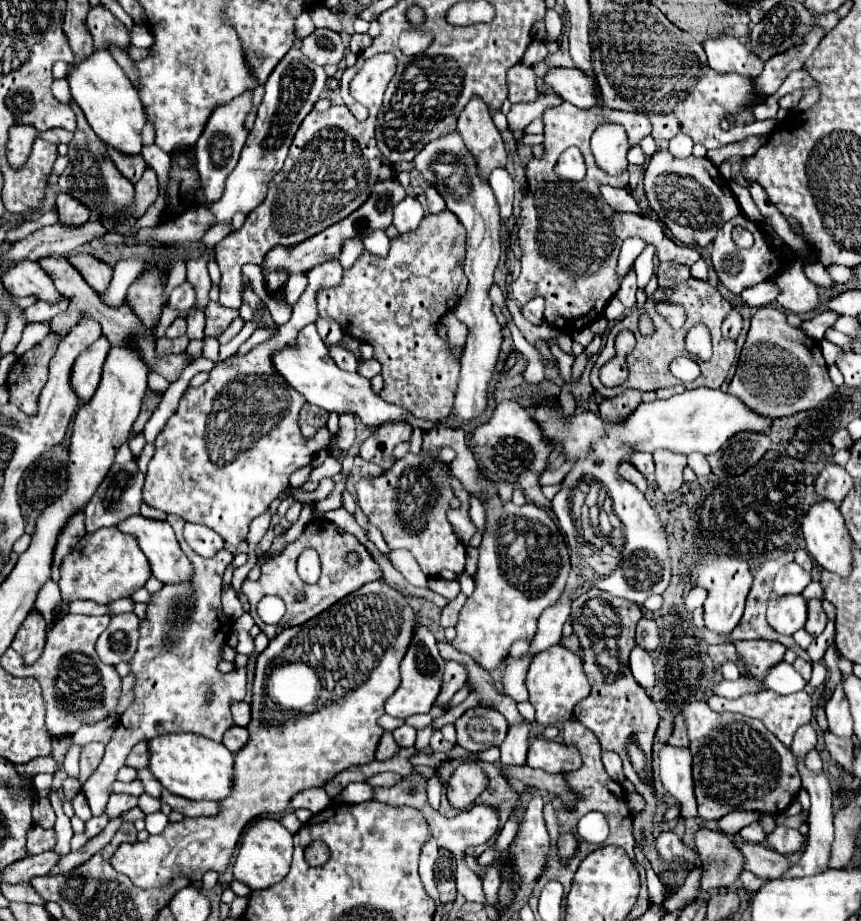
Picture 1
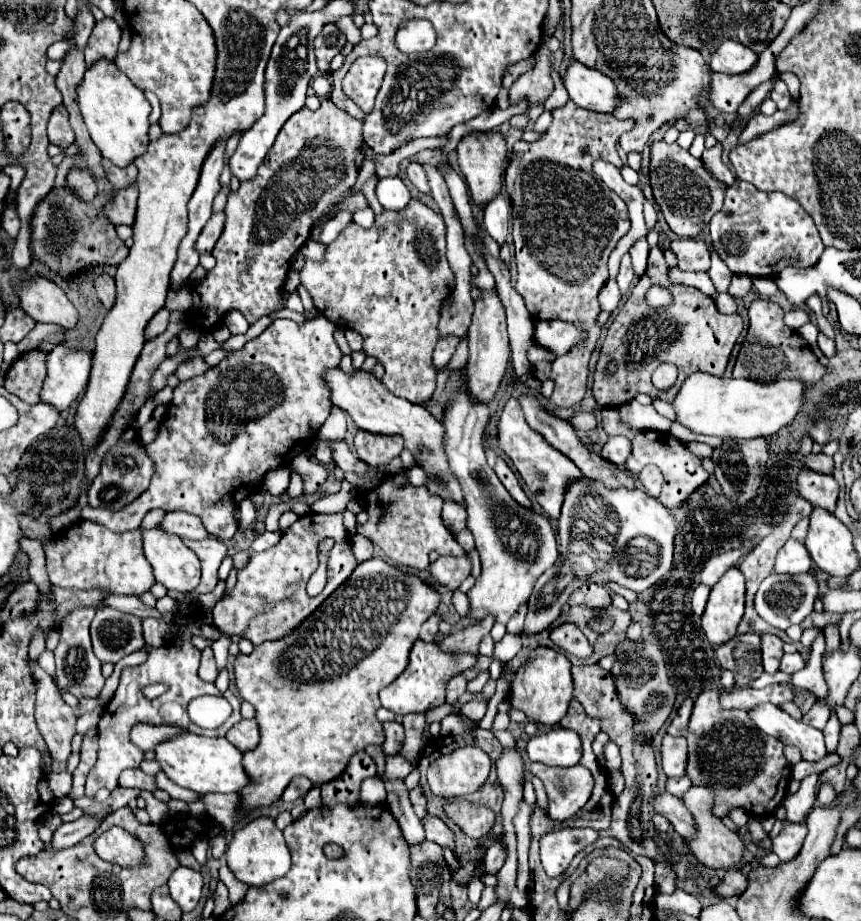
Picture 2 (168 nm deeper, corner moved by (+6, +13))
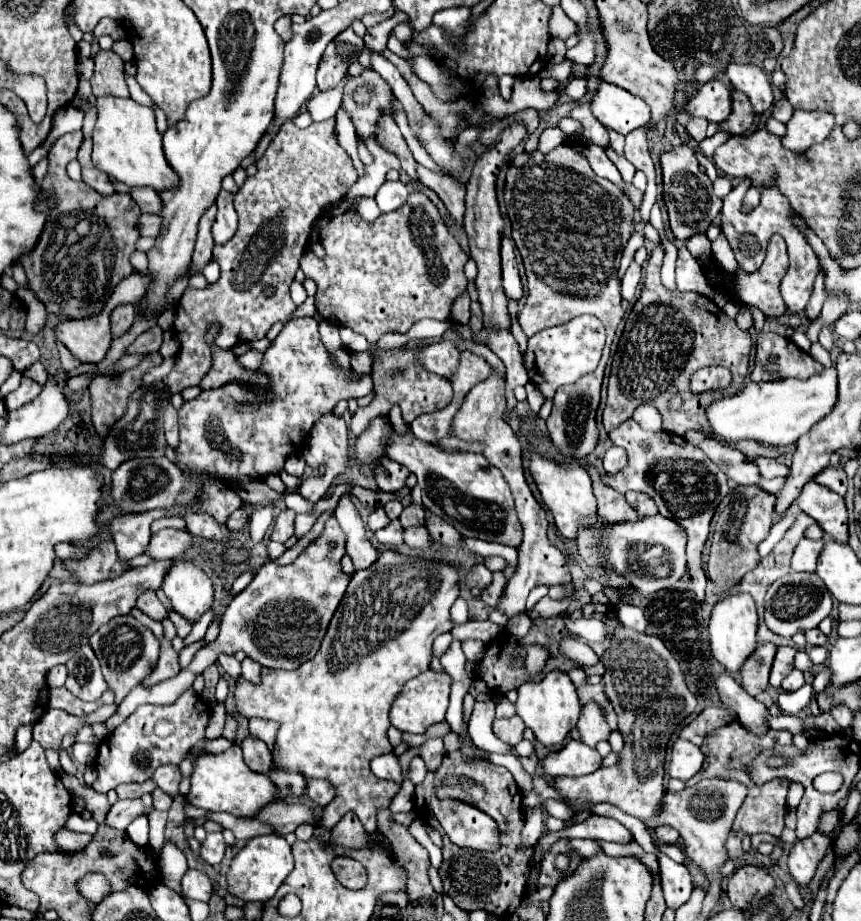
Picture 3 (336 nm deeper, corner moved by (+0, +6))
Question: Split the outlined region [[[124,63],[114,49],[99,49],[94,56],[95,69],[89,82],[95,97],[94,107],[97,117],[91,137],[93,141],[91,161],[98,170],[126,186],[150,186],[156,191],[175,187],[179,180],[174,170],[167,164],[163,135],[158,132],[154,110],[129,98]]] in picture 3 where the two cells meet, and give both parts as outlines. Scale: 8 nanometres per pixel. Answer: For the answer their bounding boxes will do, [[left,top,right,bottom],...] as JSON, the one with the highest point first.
[[90,49,129,97],[93,97,178,190]]

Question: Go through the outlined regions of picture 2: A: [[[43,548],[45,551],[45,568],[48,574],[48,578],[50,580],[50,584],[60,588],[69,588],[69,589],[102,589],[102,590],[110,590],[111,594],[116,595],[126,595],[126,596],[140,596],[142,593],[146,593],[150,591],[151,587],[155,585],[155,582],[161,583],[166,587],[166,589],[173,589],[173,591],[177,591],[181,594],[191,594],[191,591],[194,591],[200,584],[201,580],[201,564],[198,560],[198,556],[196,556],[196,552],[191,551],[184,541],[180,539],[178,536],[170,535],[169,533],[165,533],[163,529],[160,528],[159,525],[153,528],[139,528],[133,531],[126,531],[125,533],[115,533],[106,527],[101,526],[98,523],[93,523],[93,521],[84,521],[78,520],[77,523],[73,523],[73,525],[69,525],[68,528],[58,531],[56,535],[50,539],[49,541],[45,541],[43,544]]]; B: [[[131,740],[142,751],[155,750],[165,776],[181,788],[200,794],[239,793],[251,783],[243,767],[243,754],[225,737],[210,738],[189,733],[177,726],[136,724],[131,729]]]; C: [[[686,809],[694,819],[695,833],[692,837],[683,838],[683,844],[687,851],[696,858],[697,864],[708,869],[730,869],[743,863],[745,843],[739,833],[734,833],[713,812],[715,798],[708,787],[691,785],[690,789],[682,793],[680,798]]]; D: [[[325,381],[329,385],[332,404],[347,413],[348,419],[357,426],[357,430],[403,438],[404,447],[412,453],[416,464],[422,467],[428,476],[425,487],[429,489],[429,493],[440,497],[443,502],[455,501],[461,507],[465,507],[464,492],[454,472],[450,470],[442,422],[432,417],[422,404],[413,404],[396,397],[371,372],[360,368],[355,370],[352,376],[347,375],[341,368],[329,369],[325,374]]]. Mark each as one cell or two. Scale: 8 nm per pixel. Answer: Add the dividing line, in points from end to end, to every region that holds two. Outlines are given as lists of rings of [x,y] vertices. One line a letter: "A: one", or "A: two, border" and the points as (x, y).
A: two, border (141, 528), (140, 535), (142, 537), (143, 555), (152, 569), (155, 581)
B: two, border (185, 732), (168, 740), (161, 741), (155, 749)
C: one
D: one

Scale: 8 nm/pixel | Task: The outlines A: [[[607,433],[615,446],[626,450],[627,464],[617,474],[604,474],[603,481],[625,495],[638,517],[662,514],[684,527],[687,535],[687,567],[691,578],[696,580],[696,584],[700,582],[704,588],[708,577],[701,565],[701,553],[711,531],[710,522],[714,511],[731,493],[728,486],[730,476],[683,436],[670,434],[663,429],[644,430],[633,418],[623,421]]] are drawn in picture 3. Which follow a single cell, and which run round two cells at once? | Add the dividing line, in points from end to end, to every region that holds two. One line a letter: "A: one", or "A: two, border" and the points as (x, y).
A: two, border (625, 495), (630, 490), (644, 491), (653, 499), (659, 513)

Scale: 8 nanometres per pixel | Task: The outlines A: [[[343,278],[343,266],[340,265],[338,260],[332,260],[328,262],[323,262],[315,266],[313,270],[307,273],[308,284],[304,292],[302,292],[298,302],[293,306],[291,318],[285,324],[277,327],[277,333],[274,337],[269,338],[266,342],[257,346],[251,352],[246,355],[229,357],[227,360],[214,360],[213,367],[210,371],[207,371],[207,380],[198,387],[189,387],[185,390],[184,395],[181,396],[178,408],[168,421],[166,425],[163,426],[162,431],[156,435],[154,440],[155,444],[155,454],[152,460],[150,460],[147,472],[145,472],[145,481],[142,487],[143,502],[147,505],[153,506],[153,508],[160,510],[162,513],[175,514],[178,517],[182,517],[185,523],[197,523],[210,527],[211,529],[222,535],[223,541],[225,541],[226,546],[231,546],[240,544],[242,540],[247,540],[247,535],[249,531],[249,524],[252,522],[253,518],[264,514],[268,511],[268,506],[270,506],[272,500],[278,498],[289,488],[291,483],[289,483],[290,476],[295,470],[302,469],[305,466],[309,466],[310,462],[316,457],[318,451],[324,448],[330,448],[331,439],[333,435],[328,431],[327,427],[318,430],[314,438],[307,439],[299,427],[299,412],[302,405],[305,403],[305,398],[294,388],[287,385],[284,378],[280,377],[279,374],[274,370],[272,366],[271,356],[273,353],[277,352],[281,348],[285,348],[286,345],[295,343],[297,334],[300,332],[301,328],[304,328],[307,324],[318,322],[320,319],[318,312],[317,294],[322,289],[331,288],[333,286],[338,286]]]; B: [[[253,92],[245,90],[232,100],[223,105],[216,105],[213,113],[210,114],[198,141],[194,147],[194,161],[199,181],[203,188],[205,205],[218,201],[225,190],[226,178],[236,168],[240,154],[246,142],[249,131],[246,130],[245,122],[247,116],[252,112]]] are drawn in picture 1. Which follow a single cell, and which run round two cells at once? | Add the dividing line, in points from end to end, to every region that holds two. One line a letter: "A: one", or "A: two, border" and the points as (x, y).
A: one
B: one

